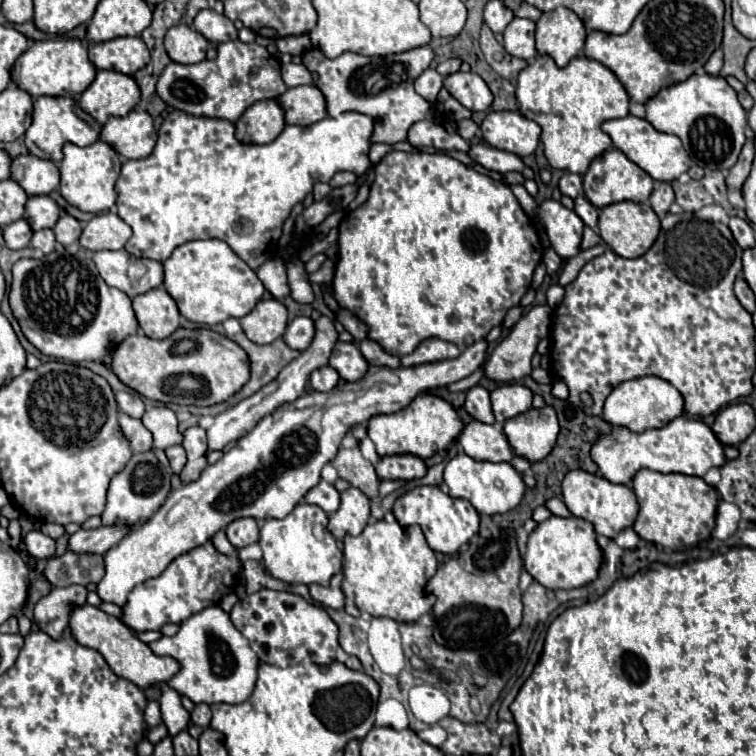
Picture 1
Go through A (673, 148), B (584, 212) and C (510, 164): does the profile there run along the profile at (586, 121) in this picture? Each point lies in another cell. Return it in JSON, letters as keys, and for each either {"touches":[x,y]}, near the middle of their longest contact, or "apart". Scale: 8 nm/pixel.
{"A":{"touches":[606,132]},"B":"apart","C":"apart"}

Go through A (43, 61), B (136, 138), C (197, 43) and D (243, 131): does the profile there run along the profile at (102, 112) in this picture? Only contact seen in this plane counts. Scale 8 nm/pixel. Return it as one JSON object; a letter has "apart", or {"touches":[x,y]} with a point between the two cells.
{"A":{"touches":[88,85]},"B":{"touches":[119,116]},"C":"apart","D":"apart"}

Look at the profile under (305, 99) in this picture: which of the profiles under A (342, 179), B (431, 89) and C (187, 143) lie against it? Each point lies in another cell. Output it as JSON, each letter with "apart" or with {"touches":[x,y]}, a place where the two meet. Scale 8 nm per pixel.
{"A":"apart","B":"apart","C":{"touches":[309,124]}}

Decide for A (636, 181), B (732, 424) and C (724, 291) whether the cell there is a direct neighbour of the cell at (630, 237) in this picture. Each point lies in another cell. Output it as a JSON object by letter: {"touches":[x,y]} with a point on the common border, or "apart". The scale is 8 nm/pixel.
{"A":{"touches":[623,200]},"B":"apart","C":{"touches":[641,254]}}

